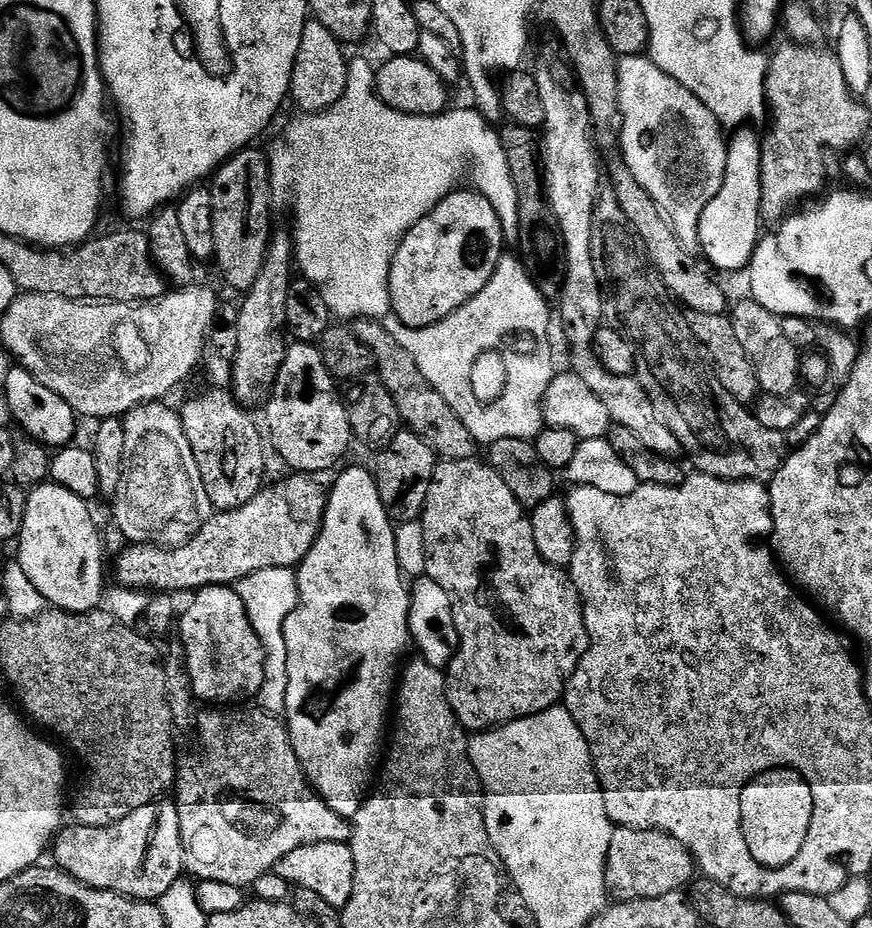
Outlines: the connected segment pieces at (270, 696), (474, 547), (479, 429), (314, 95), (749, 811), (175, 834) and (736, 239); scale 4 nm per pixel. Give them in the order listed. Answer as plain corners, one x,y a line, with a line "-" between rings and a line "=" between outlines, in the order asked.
271,568
270,570
258,570
246,578
236,581
234,587
236,593
242,598
242,602
248,611
250,622
254,630
260,633
264,642
264,650
268,653
266,666
264,667
264,684
258,693
259,703
263,711
280,714
284,711
284,699
286,698
286,642
284,641
284,619
296,609
296,603
300,601
300,589
296,586
296,577
293,569
=
449,459
441,463
436,469
434,479
429,483
428,501
425,502
422,513
426,576
427,579
438,582
438,586
442,586
442,590
446,590
446,594
452,599
452,617
456,623
458,637
456,657
448,663
446,669
444,691
448,697
448,705
454,710
460,725
472,734
557,707
561,703
564,689
568,687
568,679
576,673
576,667
587,654
590,643
584,621
584,604
580,601
580,592
572,583
571,575
563,567
545,562
534,542
532,521
524,505
518,502
518,498
514,498
514,494
510,494
510,486
502,482
502,478
491,464
478,459
=
508,258
501,259
500,265
497,266
496,272
490,278
487,286
474,299
469,300
463,308
458,309
446,319
441,320
439,324
432,324
428,328
408,328
394,314
383,317
382,323
386,330
410,352
410,356
418,364
418,368
425,375
427,382
438,394
442,394
442,398
450,404
454,413
465,423
466,428
473,436
477,445
481,446
481,444
484,444
483,446
491,446
491,444
498,442
502,438
535,441
536,435
544,431
546,421
544,419
543,403
547,397
548,387
554,375
554,369
552,369
552,344
548,341
548,304
544,301
543,294
536,289
535,282
528,277
527,270
519,268
514,261
508,260
=
315,18
309,19
304,25
290,89
291,99
296,99
301,113
323,113
325,110
335,109
344,99
344,92
348,89
349,61
344,60
344,52
340,48
343,48
341,41
337,40
334,34
330,34
330,30
326,30
326,26
322,26
=
782,766
774,774
764,774
758,784
754,784
744,794
744,832
746,848
752,850
752,856
764,862
766,870
791,869
793,862
798,862
806,844
810,840
810,796
804,786
806,774
794,766
=
159,803
146,807
132,808
116,824
103,827
86,827
81,824
63,827
53,839
50,852
53,852
55,865
75,880
103,892
114,892
132,900
159,901
177,883
184,872
184,848
181,846
181,830
175,807
168,804
164,812
=
744,126
731,133
726,144
726,151
722,157
722,179
712,195
707,197
704,209
700,211
700,223
696,229
700,235
699,251
704,252
703,259
707,261
717,273
740,272
743,273
752,262
752,256
762,239
762,221
760,210
762,201
762,186
760,185
760,153
762,151
762,138
760,134
751,132
751,127

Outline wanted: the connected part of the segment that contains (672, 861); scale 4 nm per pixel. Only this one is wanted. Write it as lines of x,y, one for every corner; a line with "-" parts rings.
613,827
610,850
606,858
606,886
613,901
657,900
671,892
681,891
685,887
683,884
687,885
693,879
692,872
694,876
694,861
691,854
673,836
657,832
655,828

